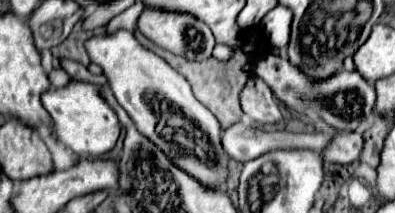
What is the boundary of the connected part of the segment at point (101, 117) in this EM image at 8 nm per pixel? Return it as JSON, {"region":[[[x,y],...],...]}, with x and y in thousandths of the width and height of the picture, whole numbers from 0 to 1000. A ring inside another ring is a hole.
{"region":[[[182,366],[157,413],[127,413],[106,441],[106,498],[137,573],[137,638],[197,732],[248,742],[294,685],[304,638],[304,563],[289,507],[258,451],[258,404]]]}

